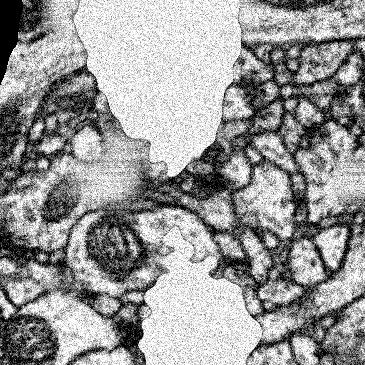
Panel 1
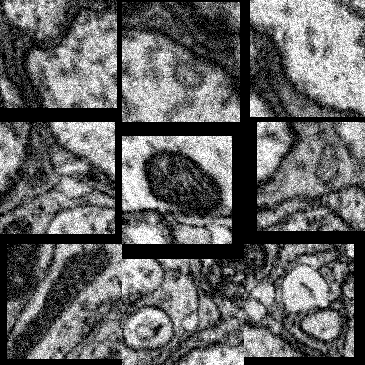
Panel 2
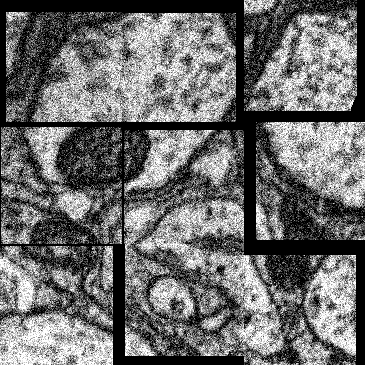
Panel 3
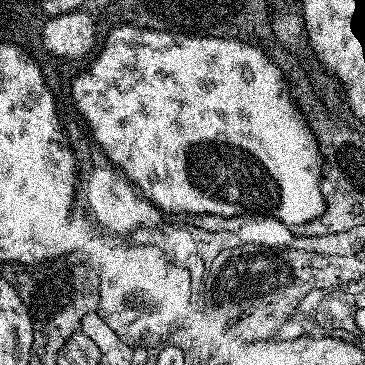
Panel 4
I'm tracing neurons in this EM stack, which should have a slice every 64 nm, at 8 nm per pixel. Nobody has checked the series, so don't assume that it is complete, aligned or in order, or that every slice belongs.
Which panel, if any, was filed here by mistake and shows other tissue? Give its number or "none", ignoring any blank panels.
1

